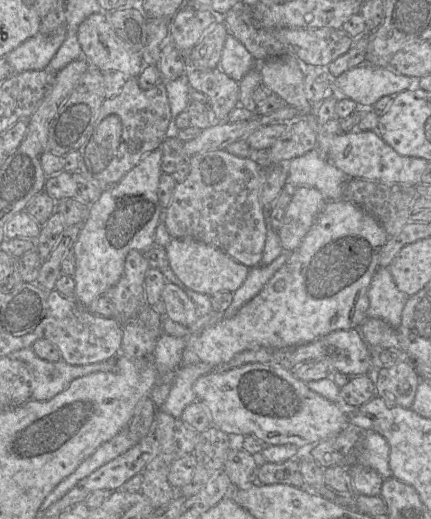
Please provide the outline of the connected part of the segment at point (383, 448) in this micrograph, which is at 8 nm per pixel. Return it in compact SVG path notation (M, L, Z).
M366 431L354 462L375 469L386 479L392 476L389 454L390 447L385 437L375 431Z

